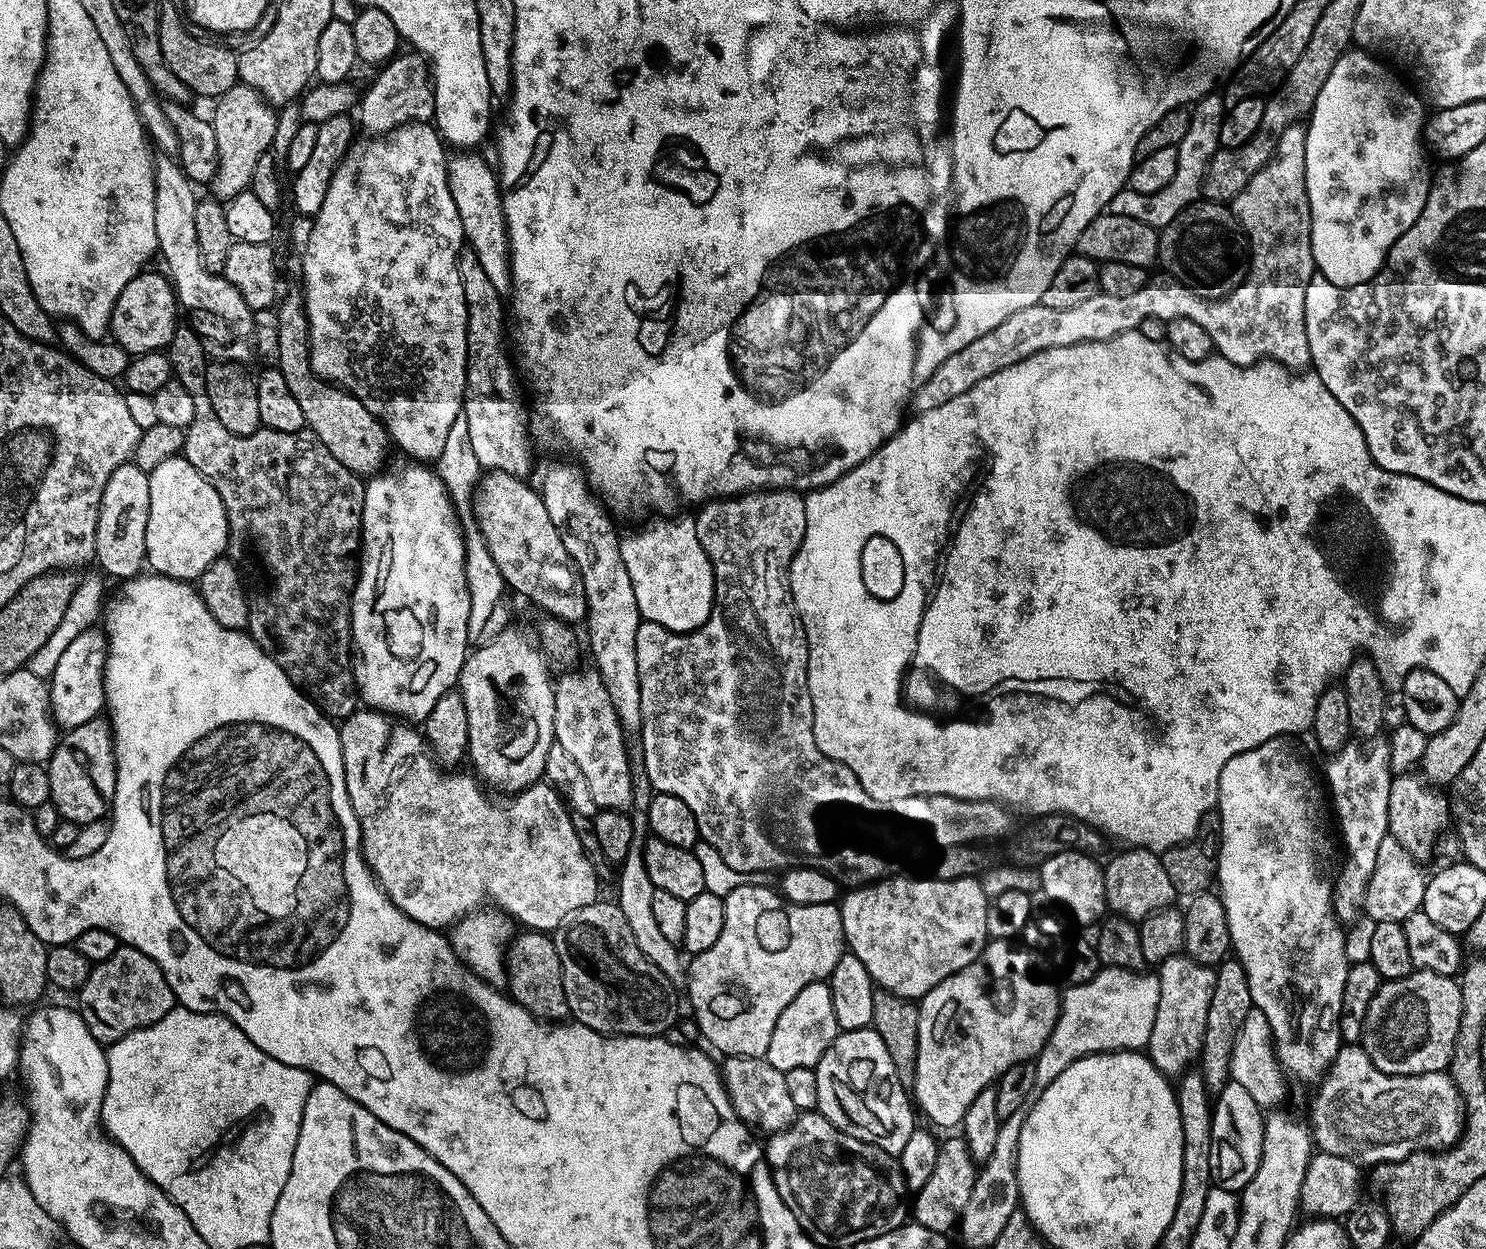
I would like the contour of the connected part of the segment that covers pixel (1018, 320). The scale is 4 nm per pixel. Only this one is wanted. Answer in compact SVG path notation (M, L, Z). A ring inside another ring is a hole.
M1294 123L1284 131L1282 138L1278 138L1278 146L1266 162L1266 166L1258 174L1254 174L1254 178L1250 178L1247 186L1230 201L1230 207L1248 238L1250 259L1246 278L1229 296L1223 296L1220 300L1207 300L1194 294L1194 290L1190 290L1173 276L1159 274L1160 276L1153 275L1148 284L1142 286L1142 290L1130 294L1127 298L1110 298L1110 294L1100 292L1094 298L1089 298L1087 302L1081 302L1079 306L1074 306L1070 310L1054 310L1053 307L1046 307L1043 302L1018 310L1017 313L1010 314L1010 317L994 330L990 330L977 341L970 342L965 349L958 350L946 358L916 393L914 404L917 404L917 409L924 411L942 406L959 394L966 393L970 387L982 382L983 378L988 378L1007 366L1016 365L1030 354L1058 346L1109 340L1123 332L1139 329L1145 318L1162 318L1167 321L1174 318L1191 318L1193 322L1198 322L1198 326L1206 329L1206 334L1210 334L1213 349L1235 364L1256 364L1259 360L1274 360L1278 364L1283 364L1285 368L1307 369L1312 359L1310 342L1306 342L1306 286L1312 277L1314 265L1312 219L1310 202L1306 194L1306 128L1303 123Z

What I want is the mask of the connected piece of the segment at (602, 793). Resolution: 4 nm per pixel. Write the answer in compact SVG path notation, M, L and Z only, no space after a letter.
M589 666L589 668L580 668L577 672L568 672L561 680L557 679L554 684L554 730L556 735L554 737L555 743L558 743L564 747L566 751L570 753L570 758L574 758L574 762L578 765L582 774L586 778L586 783L590 786L590 795L594 797L597 809L602 808L615 808L617 810L628 810L632 808L632 778L634 775L634 769L632 769L632 760L628 757L628 740L626 737L626 730L620 725L620 719L618 714L614 710L614 702L610 702L610 694L606 690L606 686L600 678L599 672L595 667Z

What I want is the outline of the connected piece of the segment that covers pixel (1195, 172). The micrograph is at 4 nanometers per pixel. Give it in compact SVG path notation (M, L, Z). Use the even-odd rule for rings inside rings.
M1209 94L1196 101L1190 108L1190 126L1186 129L1186 138L1175 148L1178 154L1178 170L1174 170L1174 179L1170 186L1162 186L1158 194L1143 196L1125 187L1107 206L1107 211L1118 214L1122 218L1138 218L1138 222L1146 222L1146 226L1157 230L1165 228L1182 210L1186 210L1191 204L1201 199L1204 191L1204 179L1208 173L1210 162L1216 152L1221 151L1220 131L1222 130L1222 118L1226 111L1224 97L1220 94Z

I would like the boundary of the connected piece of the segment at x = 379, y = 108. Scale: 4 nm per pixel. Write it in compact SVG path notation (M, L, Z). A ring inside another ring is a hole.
M415 51L397 54L379 69L380 72L372 80L369 86L358 100L359 127L365 128L365 133L373 137L382 136L385 132L393 132L395 128L401 128L403 124L428 122L436 115L434 110L434 94L432 93L432 81L429 69L425 61Z

